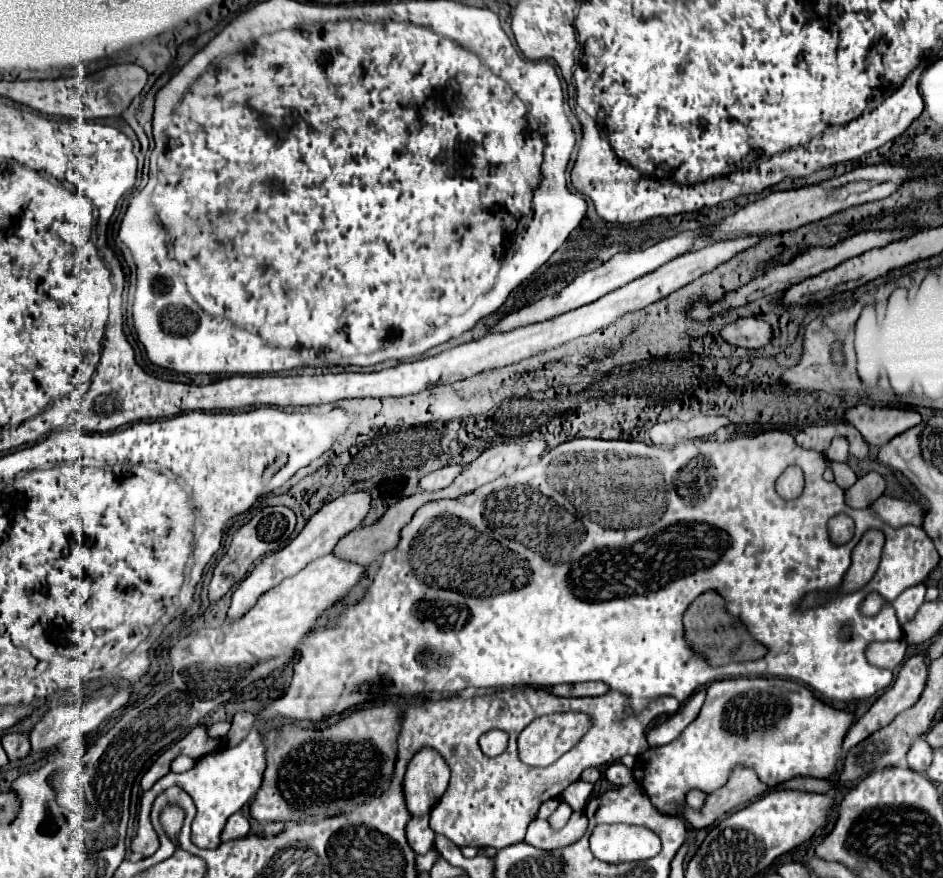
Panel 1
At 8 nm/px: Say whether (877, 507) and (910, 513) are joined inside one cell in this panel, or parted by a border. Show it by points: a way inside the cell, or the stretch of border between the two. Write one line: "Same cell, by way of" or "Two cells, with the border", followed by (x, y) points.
Same cell, by way of (894, 512)

